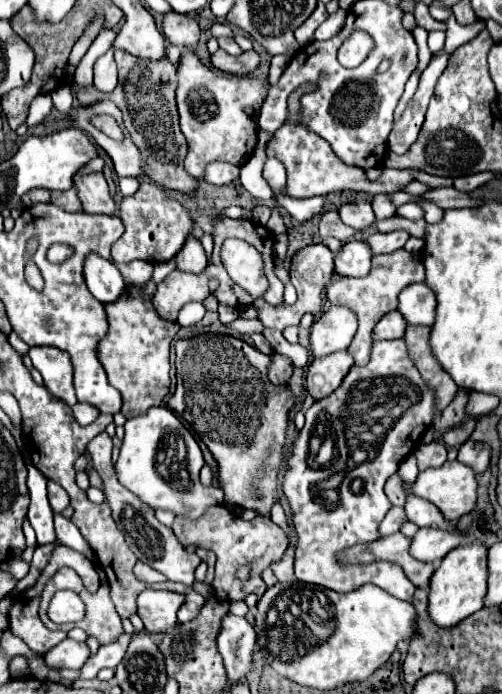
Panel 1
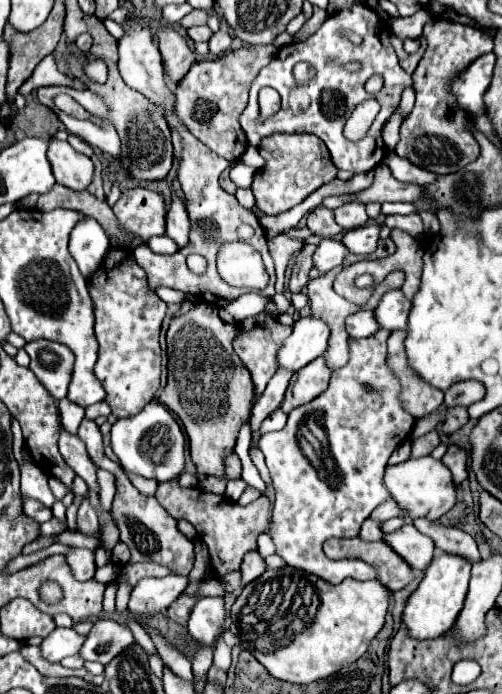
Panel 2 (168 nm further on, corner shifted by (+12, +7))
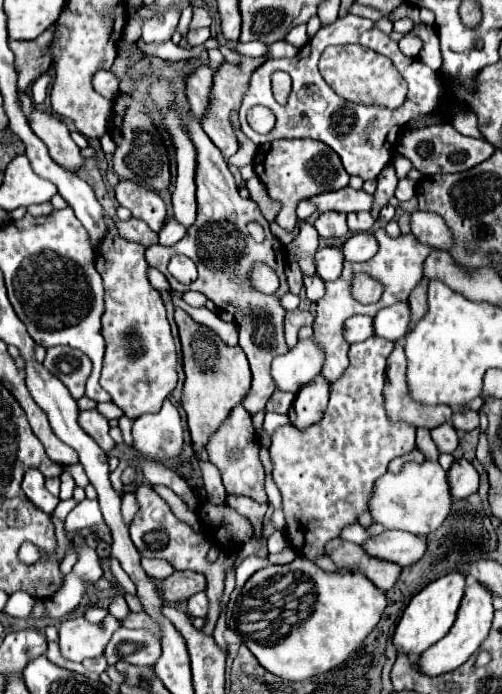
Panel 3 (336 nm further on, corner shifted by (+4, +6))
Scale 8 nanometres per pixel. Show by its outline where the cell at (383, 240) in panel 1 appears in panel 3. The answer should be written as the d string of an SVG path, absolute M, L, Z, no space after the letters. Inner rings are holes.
M356 233L352 237L348 237L342 245L342 253L344 253L344 259L350 261L350 263L362 263L362 261L368 261L372 255L376 255L376 239L372 233Z

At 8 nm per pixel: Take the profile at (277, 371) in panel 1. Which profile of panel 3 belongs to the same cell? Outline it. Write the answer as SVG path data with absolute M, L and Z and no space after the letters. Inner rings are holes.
M190 119L188 135L192 137L192 143L198 151L198 169L196 169L196 197L198 197L198 219L192 227L188 227L188 235L180 239L172 247L164 245L152 245L146 249L146 261L148 265L160 269L170 287L174 291L200 291L208 299L212 299L222 311L228 311L234 315L236 325L240 327L240 347L244 349L250 371L252 371L252 383L248 393L244 395L242 407L254 415L258 411L264 411L266 401L274 393L276 385L270 377L270 363L274 357L284 355L288 351L288 345L284 341L284 307L280 303L282 295L288 293L288 283L284 275L286 265L286 247L270 233L266 219L260 215L258 207L242 199L238 195L238 187L234 183L234 175L230 173L222 153L216 149L216 145L208 139L204 129L196 119ZM172 255L186 255L198 265L198 279L190 285L178 283L168 273L168 263ZM256 263L266 263L270 269L276 271L280 277L280 287L272 295L264 295L252 287L252 281L248 281L248 273Z

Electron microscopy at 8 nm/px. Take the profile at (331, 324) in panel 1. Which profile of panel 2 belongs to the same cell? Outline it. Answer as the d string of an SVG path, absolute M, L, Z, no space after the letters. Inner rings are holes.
M302 316L294 324L290 338L284 342L284 348L280 348L278 364L290 370L306 366L308 362L326 352L328 338L330 338L330 328L322 318Z

